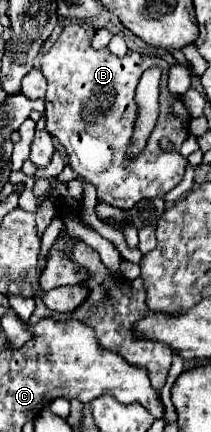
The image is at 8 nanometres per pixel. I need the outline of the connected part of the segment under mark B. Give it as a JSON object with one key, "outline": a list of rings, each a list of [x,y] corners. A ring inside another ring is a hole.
{"outline":[[[66,25],[52,49],[42,55],[40,69],[48,81],[44,111],[46,129],[50,135],[56,135],[60,145],[66,149],[70,167],[96,187],[98,201],[128,211],[140,199],[164,197],[180,183],[188,159],[178,153],[178,147],[188,137],[192,117],[182,97],[172,95],[166,87],[166,69],[170,65],[164,59],[148,57],[132,49],[124,57],[116,57],[108,51],[108,47],[94,49],[94,35],[96,29],[92,25]],[[154,65],[164,69],[160,79],[160,119],[144,153],[138,159],[126,159],[126,149],[130,145],[136,121],[136,85],[142,73]],[[162,137],[168,137],[176,149],[162,153],[158,147]]]}

